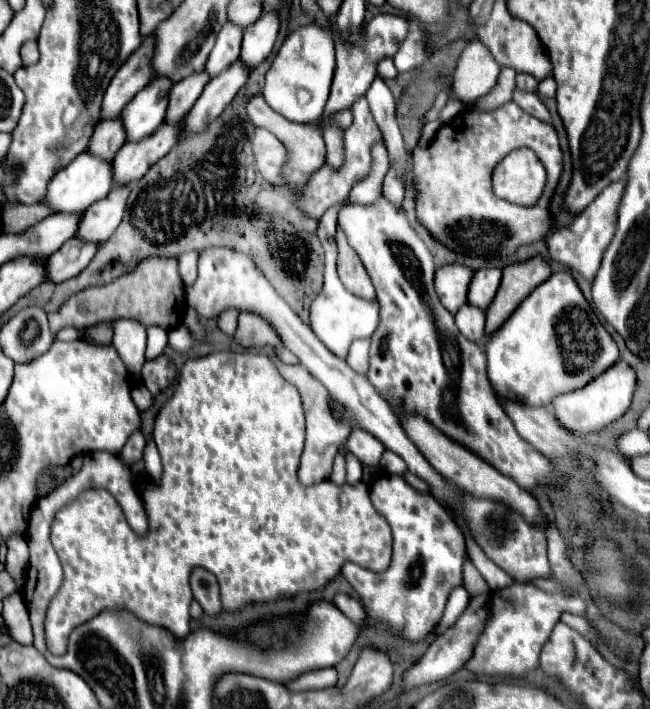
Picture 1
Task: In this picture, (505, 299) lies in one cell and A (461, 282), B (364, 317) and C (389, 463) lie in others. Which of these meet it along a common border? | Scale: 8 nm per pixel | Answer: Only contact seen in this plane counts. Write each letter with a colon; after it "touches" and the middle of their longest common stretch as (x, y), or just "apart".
A: apart
B: apart
C: apart

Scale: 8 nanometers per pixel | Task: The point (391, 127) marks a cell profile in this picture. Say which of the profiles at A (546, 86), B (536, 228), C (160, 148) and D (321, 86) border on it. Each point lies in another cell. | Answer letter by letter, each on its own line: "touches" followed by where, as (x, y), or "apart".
A: apart
B: touches (410, 163)
C: apart
D: apart

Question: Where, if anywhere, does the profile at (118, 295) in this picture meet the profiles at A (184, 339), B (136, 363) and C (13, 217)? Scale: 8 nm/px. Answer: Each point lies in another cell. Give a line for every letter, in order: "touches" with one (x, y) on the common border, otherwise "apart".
A: touches (175, 327)
B: touches (132, 319)
C: apart

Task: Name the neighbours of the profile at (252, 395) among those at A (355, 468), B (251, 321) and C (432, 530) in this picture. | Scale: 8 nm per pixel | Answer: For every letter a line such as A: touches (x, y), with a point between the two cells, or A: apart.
A: touches (353, 483)
B: touches (252, 349)
C: touches (390, 535)

